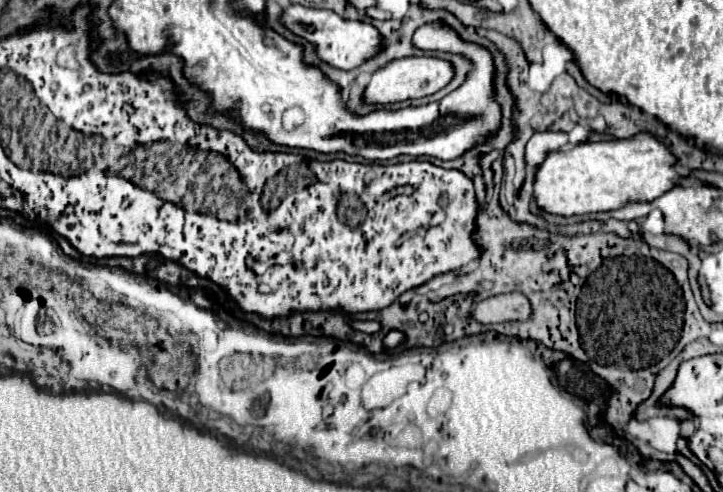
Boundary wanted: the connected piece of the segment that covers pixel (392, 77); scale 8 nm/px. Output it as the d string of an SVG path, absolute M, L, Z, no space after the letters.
M412 56L412 58L398 58L388 62L386 66L372 72L368 86L364 88L364 102L366 104L394 104L410 98L424 98L440 88L444 88L454 76L454 68L446 60L438 60L432 56Z

